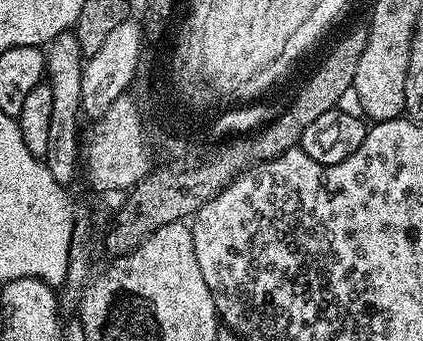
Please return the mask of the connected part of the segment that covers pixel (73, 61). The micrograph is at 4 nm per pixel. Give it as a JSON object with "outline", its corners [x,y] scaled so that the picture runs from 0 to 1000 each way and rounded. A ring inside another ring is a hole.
{"outline":[[[163,91],[130,109],[109,144],[109,246],[128,267],[128,317],[118,334],[118,399],[99,469],[118,513],[128,513],[128,528],[154,548],[168,545],[168,531],[177,525],[180,484],[184,496],[194,460],[194,384],[180,372],[180,352],[194,343],[196,205],[199,179],[177,94]]]}

